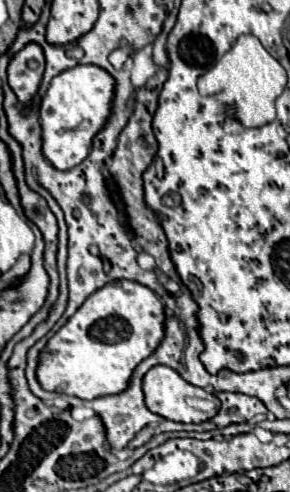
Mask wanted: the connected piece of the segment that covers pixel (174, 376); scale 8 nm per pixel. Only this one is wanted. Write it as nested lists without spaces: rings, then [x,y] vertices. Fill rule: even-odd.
[[[155,366],[145,374],[143,380],[143,392],[145,392],[145,404],[153,414],[159,414],[167,420],[173,422],[183,422],[183,424],[201,424],[211,420],[219,412],[219,400],[217,396],[209,394],[207,390],[193,386],[185,382],[173,368],[169,366]]]

